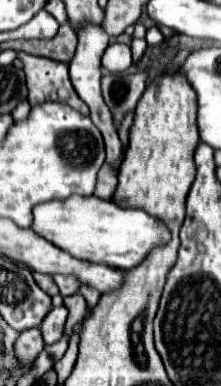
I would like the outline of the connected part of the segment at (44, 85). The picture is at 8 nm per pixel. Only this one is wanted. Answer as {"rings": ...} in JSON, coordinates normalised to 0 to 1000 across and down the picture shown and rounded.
{"rings":[[[77,135],[86,150],[104,155],[104,181],[122,197],[122,228],[131,228],[131,269],[167,275],[204,259],[276,259],[258,233],[294,228],[303,233],[303,269],[367,295],[403,295],[403,280],[385,264],[348,249],[348,238],[321,223],[312,192],[303,192],[303,166],[186,150],[186,145],[140,145],[113,135]]]}

